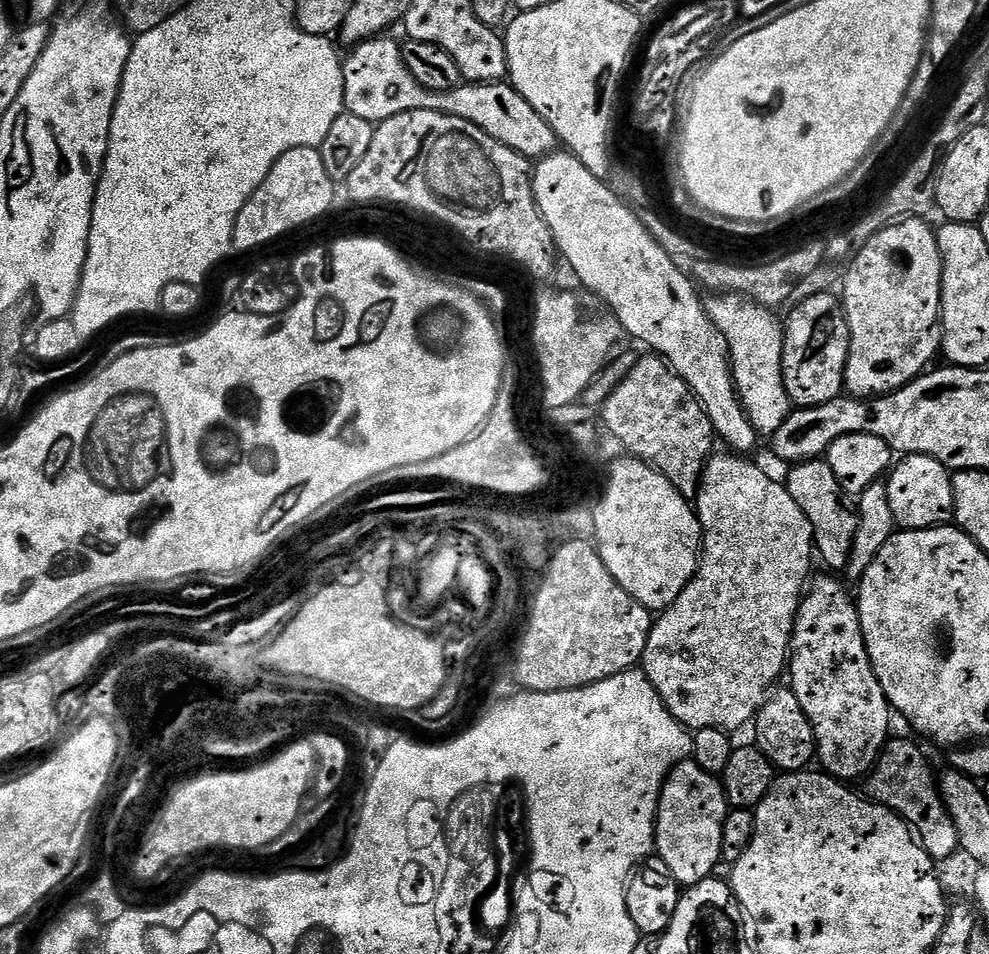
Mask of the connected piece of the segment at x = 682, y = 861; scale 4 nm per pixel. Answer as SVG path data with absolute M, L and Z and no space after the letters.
M689 758L666 778L656 811L655 855L669 867L681 886L691 886L709 879L721 863L723 824L730 811L723 783L706 774L702 766Z

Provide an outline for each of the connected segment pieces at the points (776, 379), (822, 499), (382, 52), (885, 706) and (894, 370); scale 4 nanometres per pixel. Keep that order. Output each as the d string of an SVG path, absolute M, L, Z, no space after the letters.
M709 295L706 307L714 326L728 343L728 356L732 359L732 377L744 412L754 430L761 437L770 438L786 422L788 413L794 408L792 399L786 394L782 370L784 324L776 321L775 311L759 307L740 295Z
M827 459L806 460L803 464L793 464L787 469L786 487L790 498L802 506L802 514L812 527L812 539L815 551L824 559L828 568L847 569L848 559L854 546L854 534L858 530L858 518L854 500L849 493L842 490L838 478L834 478L834 470L830 470Z
M388 38L363 40L349 51L352 52L349 56L343 57L344 106L350 114L358 114L358 118L366 118L375 126L381 120L394 118L394 114L406 114L410 110L434 110L462 118L478 126L478 130L486 130L490 138L527 156L529 161L539 161L557 151L558 141L546 118L542 118L542 114L538 114L538 110L534 110L534 106L530 106L530 102L526 102L526 98L522 98L522 94L518 94L511 83L464 82L449 92L431 92L410 74L401 45L384 39Z
M817 575L811 581L810 587L805 591L801 601L800 609L796 615L796 625L792 631L792 647L790 649L790 676L792 672L792 684L790 684L791 692L796 695L798 702L802 706L802 710L806 714L806 718L810 722L810 726L814 730L814 738L816 739L816 756L818 757L819 767L823 769L827 775L836 777L841 782L853 782L852 780L863 781L868 773L876 766L876 761L880 759L880 754L884 750L884 745L890 739L888 731L892 728L892 716L894 717L894 709L889 704L886 694L882 690L882 686L876 677L874 666L868 657L866 650L866 642L862 634L862 626L860 625L860 610L855 599L848 597L848 592L836 580L831 580L828 576Z
M905 218L882 229L880 233L874 234L870 242L866 243L859 253L852 256L847 265L848 273L844 276L844 292L842 291L842 303L844 306L844 316L848 319L848 333L850 334L850 350L848 351L848 361L844 371L844 387L847 395L853 398L871 398L874 396L886 396L889 392L897 392L899 388L905 388L911 380L917 376L923 376L928 364L935 356L941 355L940 346L940 299L942 298L942 254L936 241L936 233L933 225L928 225L929 221L924 218Z

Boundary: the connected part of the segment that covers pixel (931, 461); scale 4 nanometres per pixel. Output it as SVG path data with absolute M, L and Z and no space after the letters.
M905 455L904 460L891 469L887 477L888 493L890 494L890 510L894 510L894 518L901 529L938 528L947 525L954 516L954 490L952 489L953 473L942 462L929 456Z

